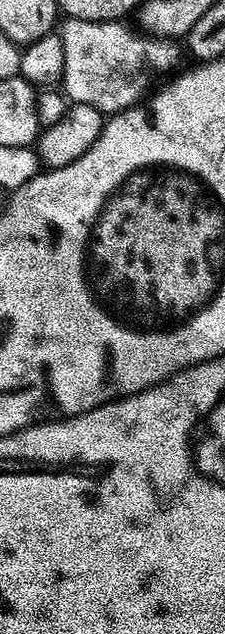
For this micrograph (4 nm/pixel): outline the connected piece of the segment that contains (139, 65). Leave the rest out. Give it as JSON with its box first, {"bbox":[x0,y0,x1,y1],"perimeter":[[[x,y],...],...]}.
{"bbox":[61,18,179,116],"perimeter":[[[67,18],[64,23],[63,29],[61,26],[65,52],[64,72],[61,81],[62,93],[72,103],[89,104],[89,108],[97,108],[104,116],[119,114],[122,110],[136,105],[152,89],[151,81],[158,74],[168,73],[167,75],[170,75],[176,69],[174,66],[179,62],[179,50],[175,47],[178,45],[174,41],[156,40],[154,37],[144,36],[142,33],[139,33],[140,35],[134,34],[129,27],[123,26],[127,24],[122,21],[90,22],[89,20]]]}

